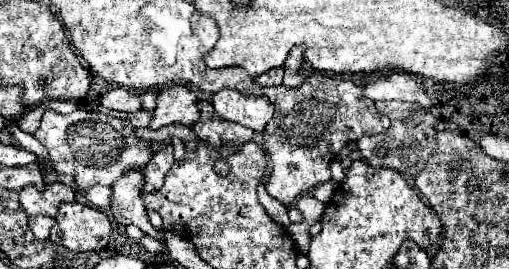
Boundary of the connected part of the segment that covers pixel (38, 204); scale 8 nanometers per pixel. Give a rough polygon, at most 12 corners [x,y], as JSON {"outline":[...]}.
{"outline":[[53,182],[43,192],[19,190],[27,216],[55,216],[61,202],[75,200],[73,188]]}

